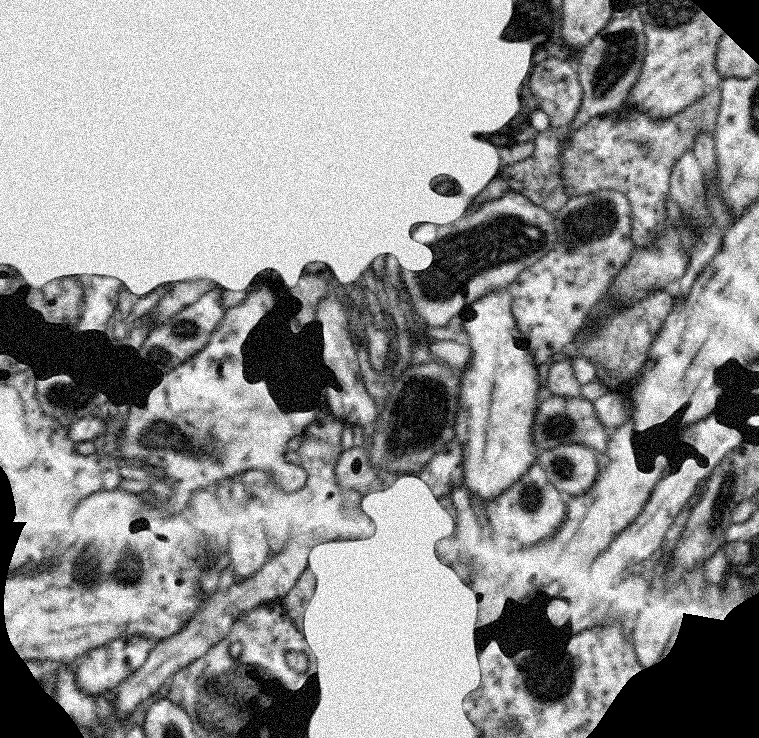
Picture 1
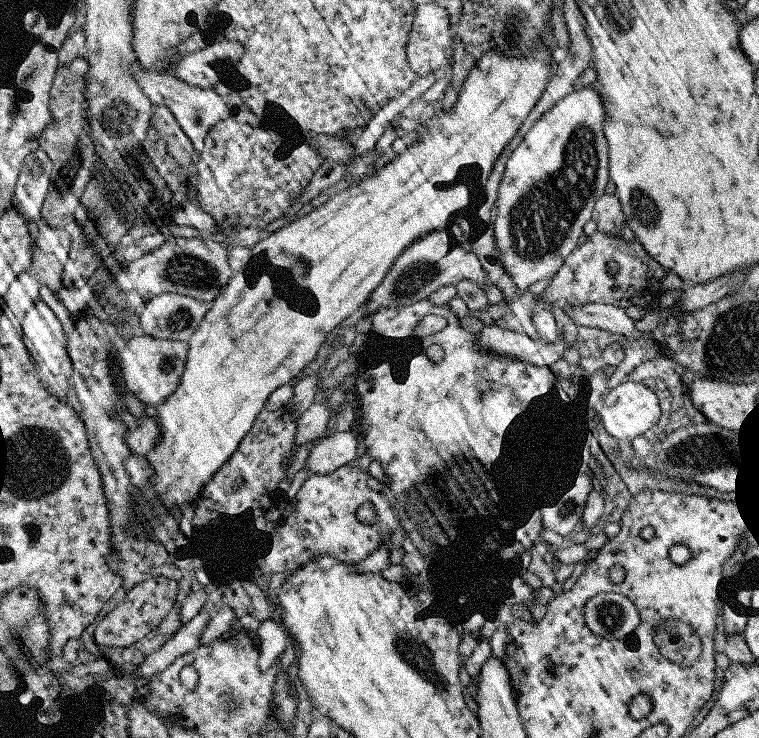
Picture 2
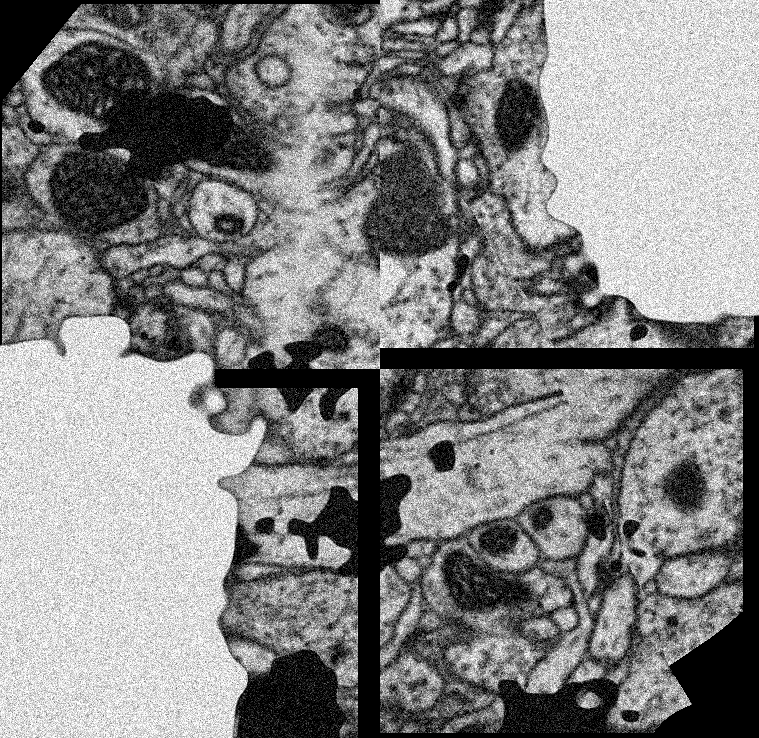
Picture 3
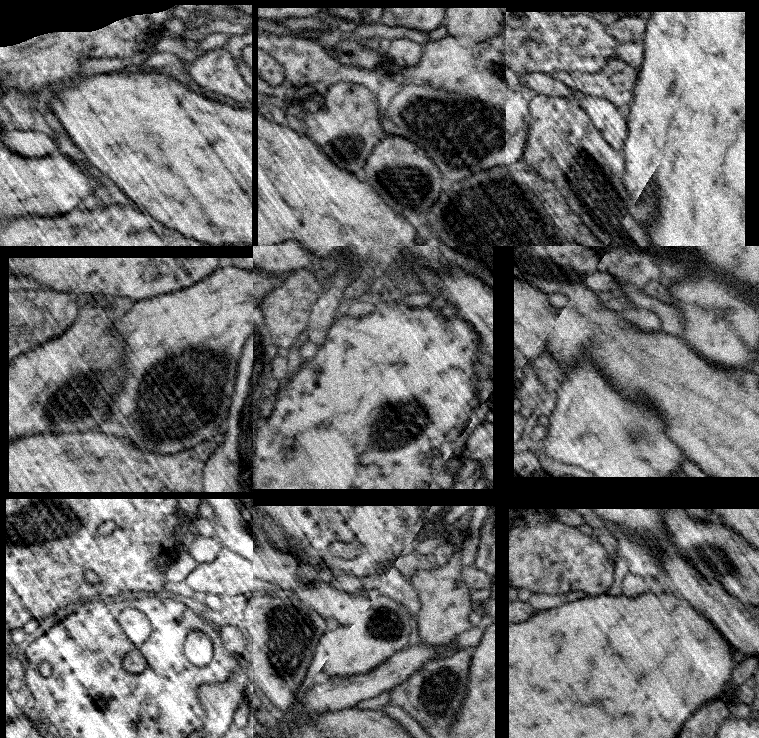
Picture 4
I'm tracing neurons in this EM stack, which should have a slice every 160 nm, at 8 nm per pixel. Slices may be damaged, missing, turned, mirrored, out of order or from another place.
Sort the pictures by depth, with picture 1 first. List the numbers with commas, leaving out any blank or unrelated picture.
1, 2, 3, 4

